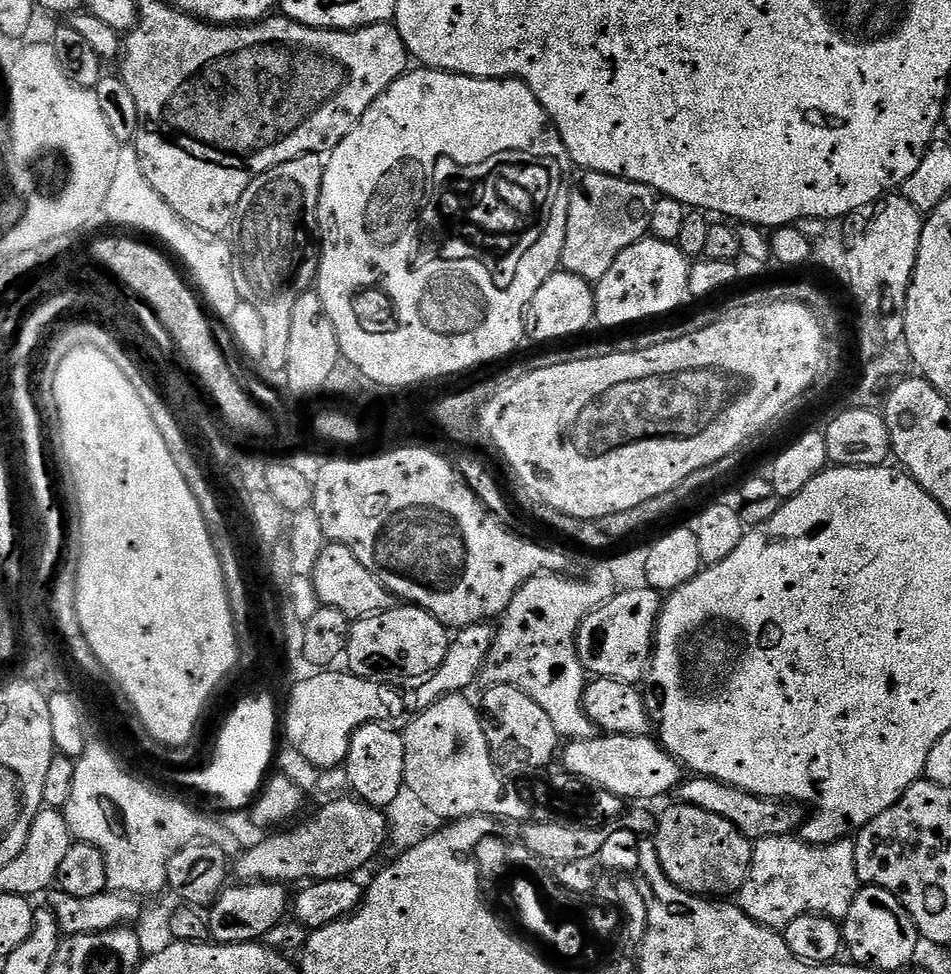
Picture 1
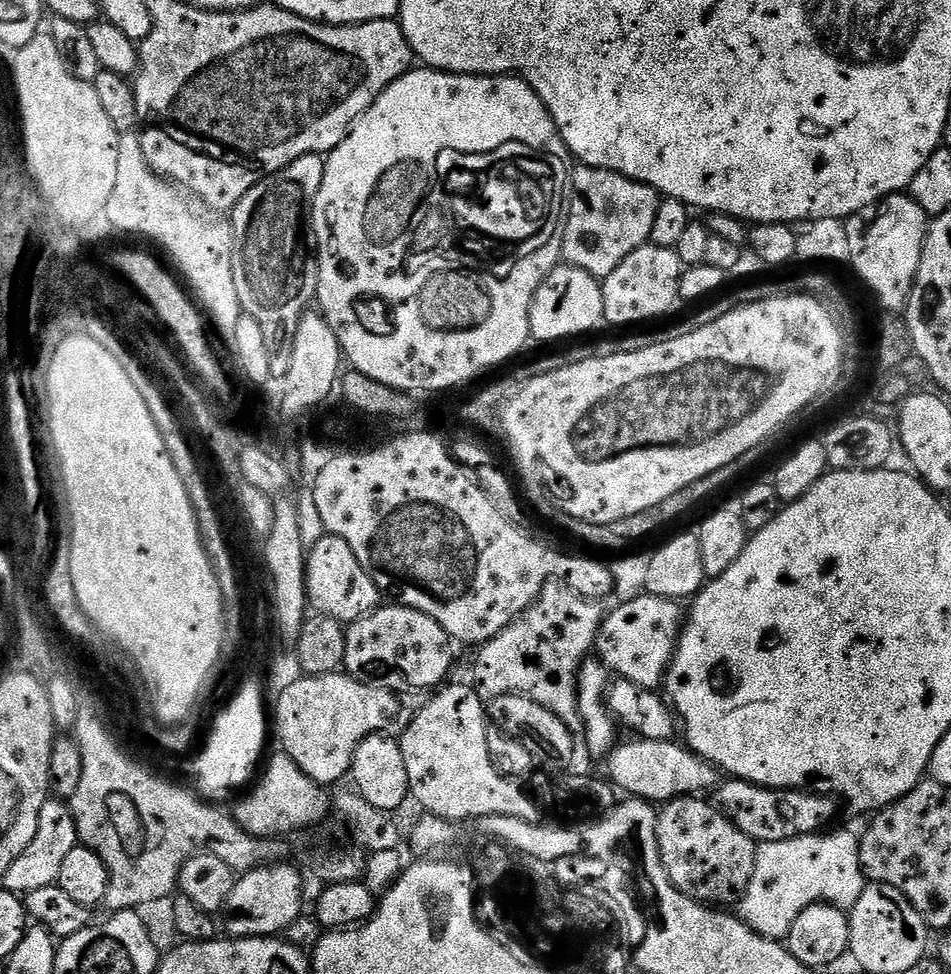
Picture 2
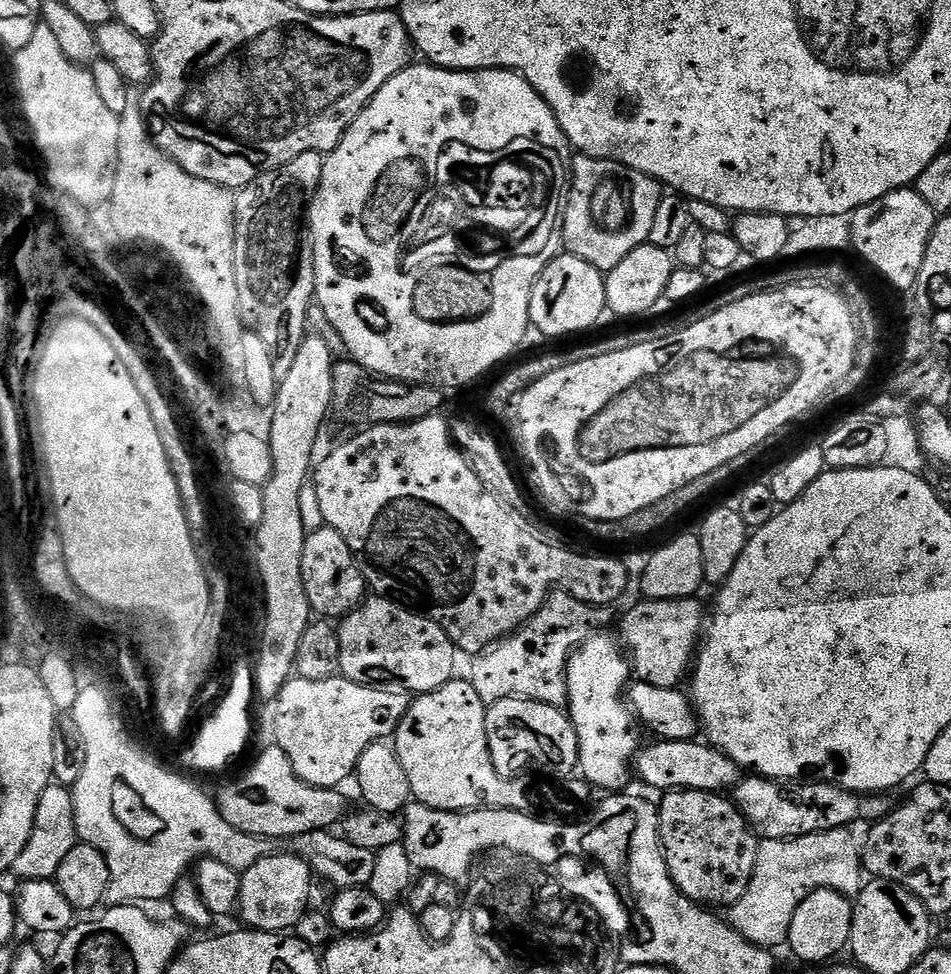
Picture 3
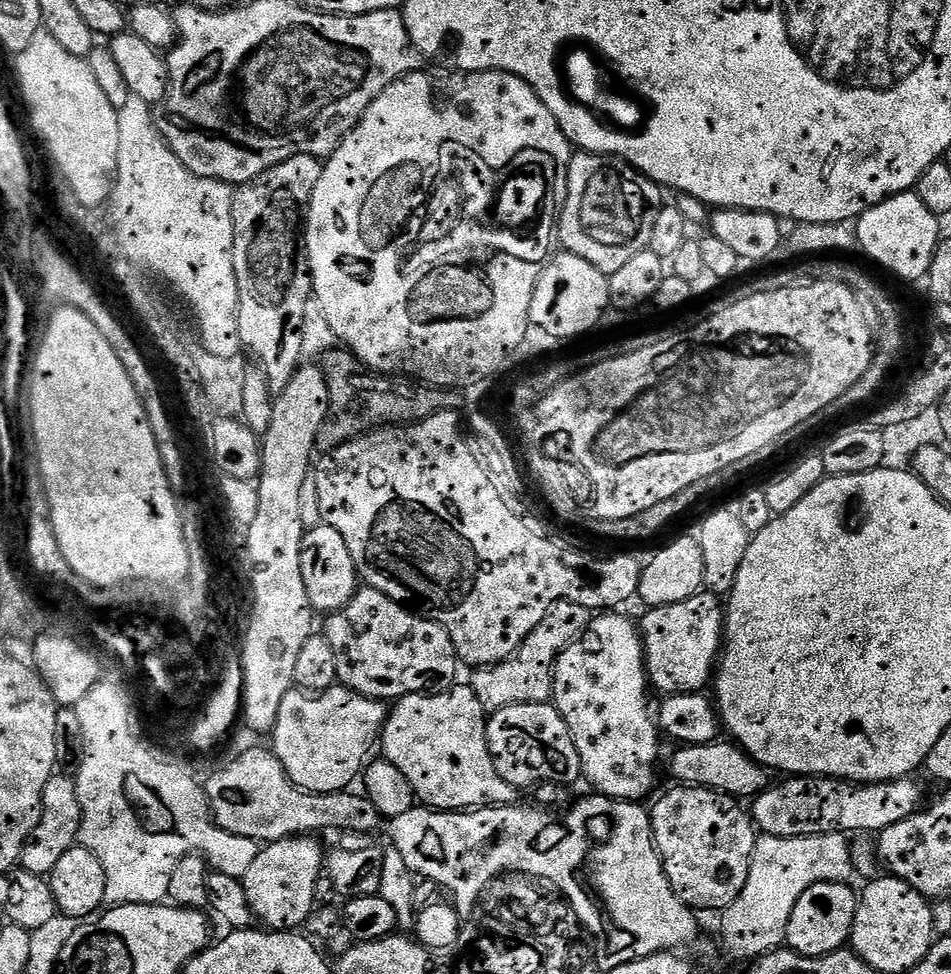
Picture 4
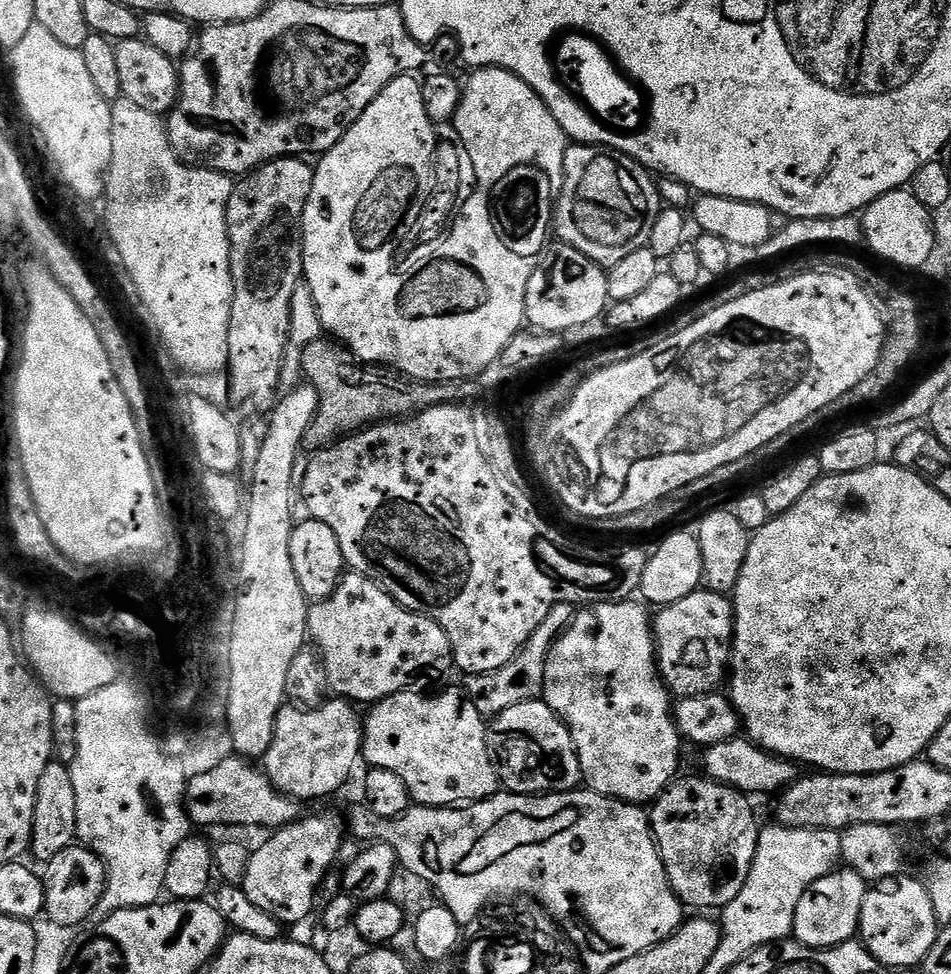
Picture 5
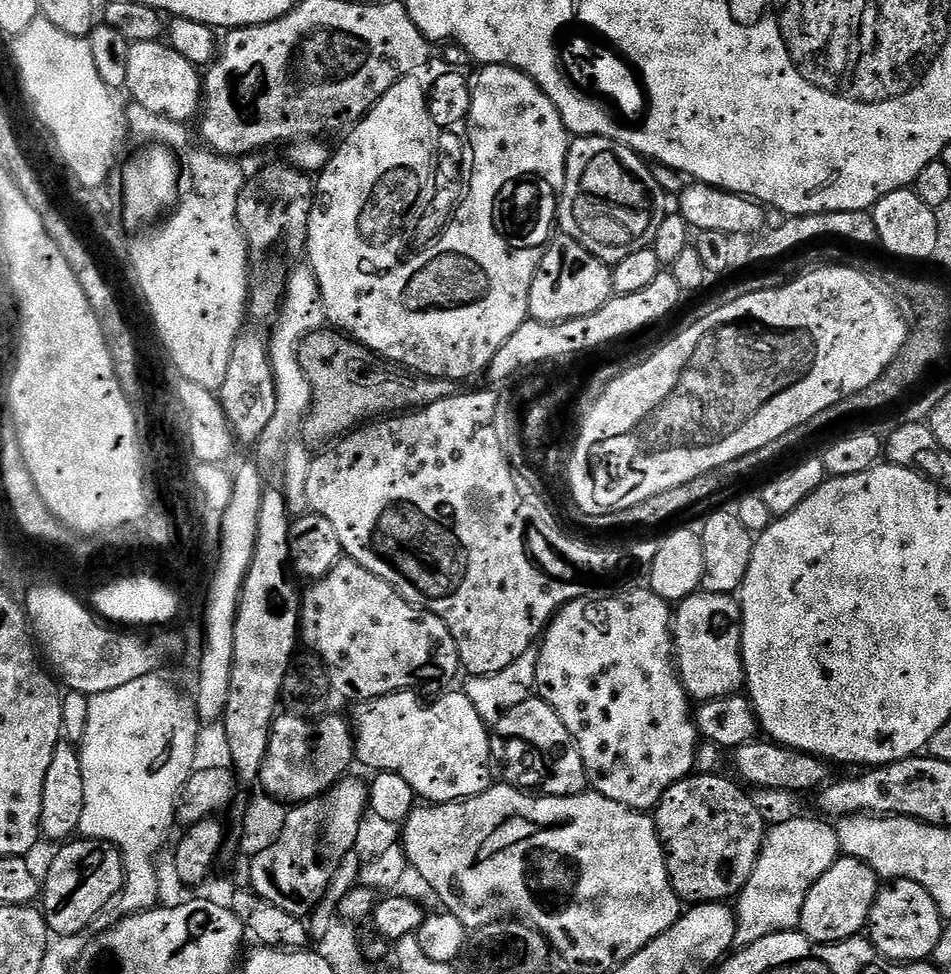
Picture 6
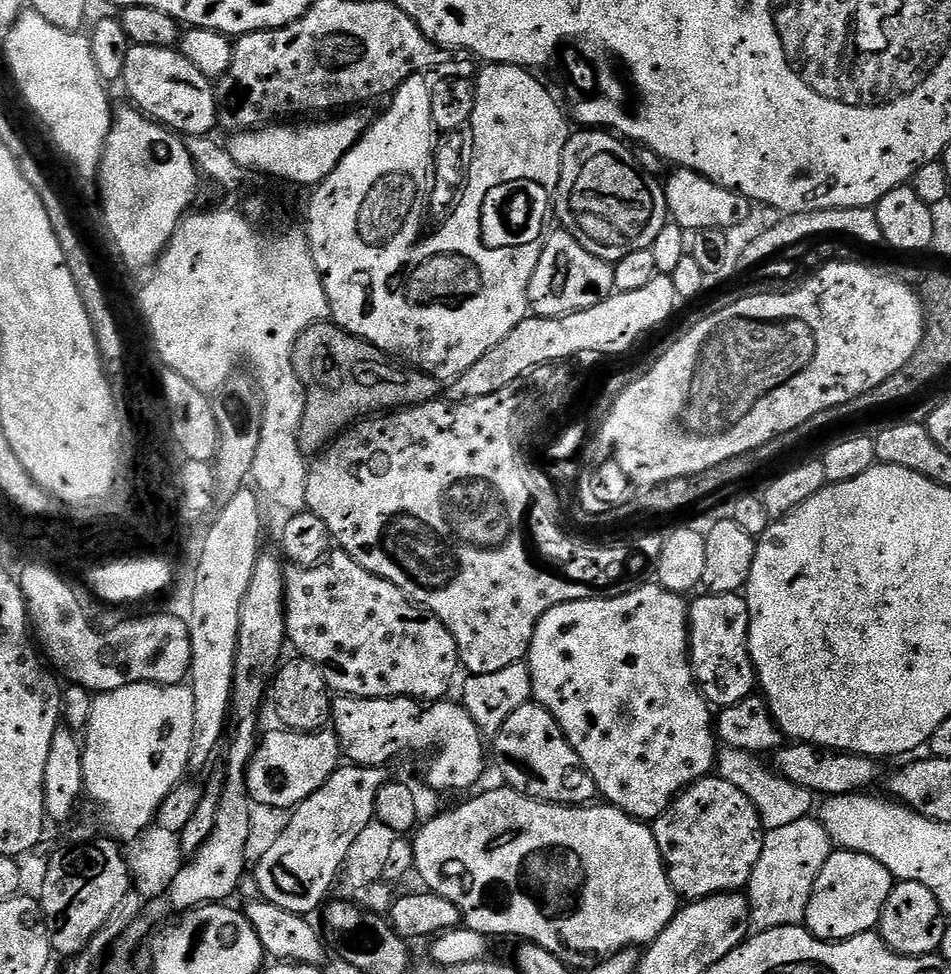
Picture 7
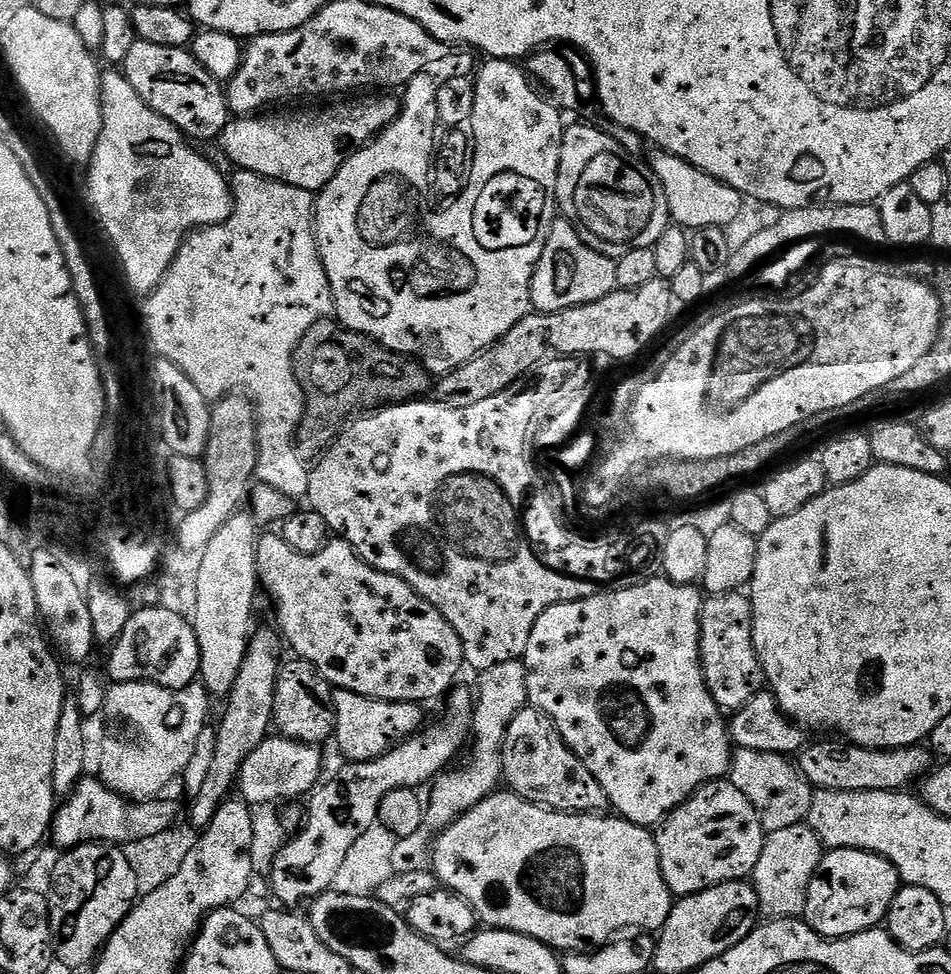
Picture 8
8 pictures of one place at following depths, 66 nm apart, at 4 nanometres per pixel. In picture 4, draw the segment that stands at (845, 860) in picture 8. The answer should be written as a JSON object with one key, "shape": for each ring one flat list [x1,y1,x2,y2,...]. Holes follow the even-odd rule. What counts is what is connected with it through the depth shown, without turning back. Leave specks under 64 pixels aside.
{"shape":[[822,882,810,886,802,898,798,898,798,906,794,906,794,914,790,914,787,947,800,956,825,956,831,952,841,951,851,941,854,914,858,899,855,891,848,889,847,883,831,884]]}

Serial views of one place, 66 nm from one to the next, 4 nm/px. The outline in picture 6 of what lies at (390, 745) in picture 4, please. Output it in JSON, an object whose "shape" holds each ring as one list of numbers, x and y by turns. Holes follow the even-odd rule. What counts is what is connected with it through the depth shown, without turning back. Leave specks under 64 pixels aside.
{"shape":[[415,691,391,692,373,700,361,700,350,715,350,731,354,756,373,773,398,774,414,790,421,801,433,804,454,804,482,794,494,783,494,761,489,725,474,710,474,702,463,691,448,692,433,704,423,704]]}

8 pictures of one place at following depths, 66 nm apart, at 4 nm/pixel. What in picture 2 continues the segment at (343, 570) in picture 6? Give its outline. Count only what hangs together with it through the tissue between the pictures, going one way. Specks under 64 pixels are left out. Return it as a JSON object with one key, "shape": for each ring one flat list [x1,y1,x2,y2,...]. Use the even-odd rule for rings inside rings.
{"shape":[[392,602,389,605,389,608,381,606,369,616,363,616,361,620,355,620,353,624,347,625,343,671,355,680,369,682,387,681,388,672,397,672,405,680,403,683,407,687,439,689,449,679,448,671,452,668,452,648,454,649,452,637,446,634,446,630,442,630,442,626,438,626,434,618,413,608,406,608,403,604]]}

